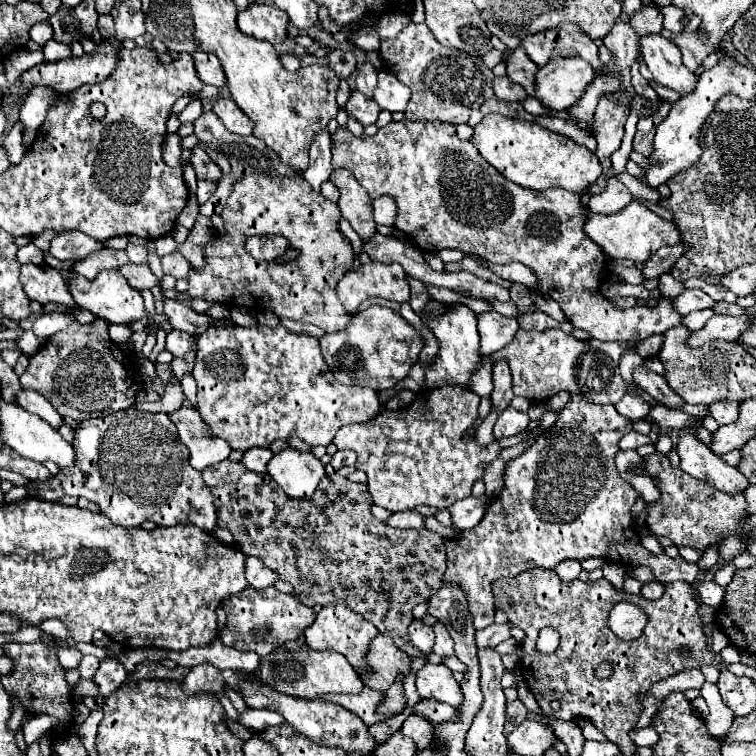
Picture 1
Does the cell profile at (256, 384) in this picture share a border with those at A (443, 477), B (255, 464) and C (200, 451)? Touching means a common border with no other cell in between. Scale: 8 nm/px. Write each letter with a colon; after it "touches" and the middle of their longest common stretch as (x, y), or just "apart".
A: touches (353, 423)
B: touches (255, 446)
C: touches (212, 432)

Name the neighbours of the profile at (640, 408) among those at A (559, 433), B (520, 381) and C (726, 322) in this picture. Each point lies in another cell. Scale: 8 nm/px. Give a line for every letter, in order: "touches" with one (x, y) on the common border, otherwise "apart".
A: touches (622, 414)
B: touches (620, 399)
C: apart

